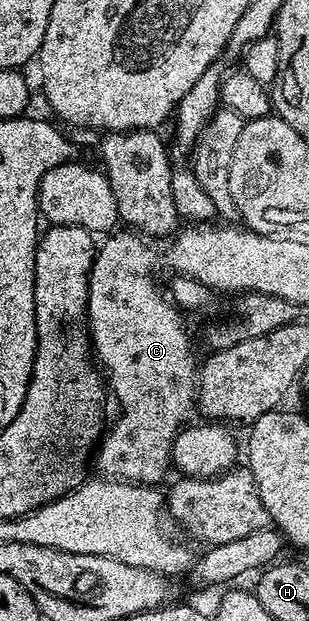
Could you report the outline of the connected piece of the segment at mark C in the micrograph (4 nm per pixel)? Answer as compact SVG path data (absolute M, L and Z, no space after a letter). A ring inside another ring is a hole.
M128 229L120 230L109 234L105 238L109 239L99 244L96 257L92 260L92 271L88 274L86 327L90 332L90 347L93 352L98 351L96 359L111 398L113 395L120 402L120 416L113 427L111 424L107 428L94 463L113 480L137 485L160 485L168 467L170 471L173 466L172 446L176 436L188 423L186 421L192 411L194 415L198 403L194 394L198 358L192 352L192 339L188 336L181 308L177 305L176 308L170 300L164 299L162 292L156 291L156 283L151 279L151 249L143 243L145 240L139 234Z

